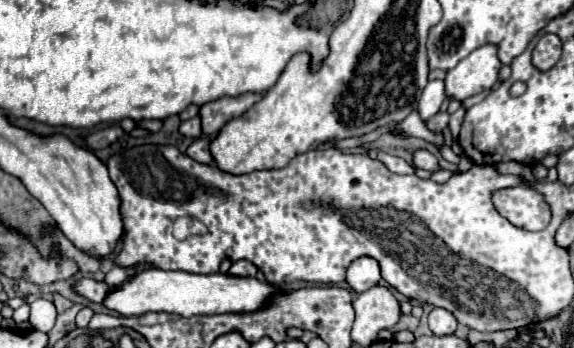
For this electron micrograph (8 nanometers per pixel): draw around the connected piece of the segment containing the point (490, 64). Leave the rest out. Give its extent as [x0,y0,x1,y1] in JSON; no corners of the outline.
[444,44,500,100]

